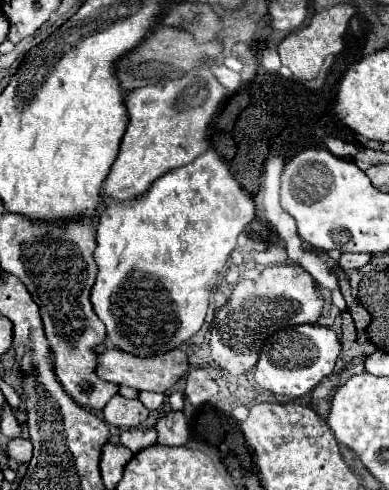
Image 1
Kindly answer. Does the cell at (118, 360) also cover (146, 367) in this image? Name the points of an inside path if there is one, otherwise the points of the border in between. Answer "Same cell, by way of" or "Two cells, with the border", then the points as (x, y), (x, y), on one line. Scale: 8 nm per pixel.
Same cell, by way of (132, 364)

